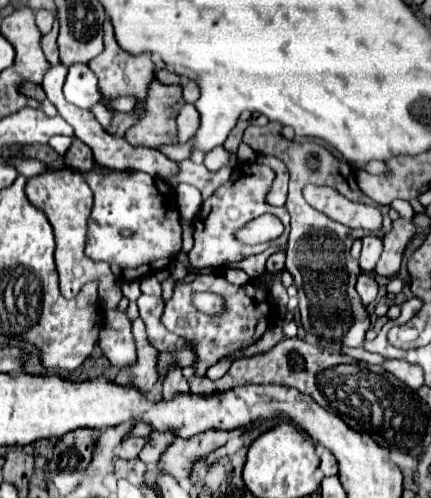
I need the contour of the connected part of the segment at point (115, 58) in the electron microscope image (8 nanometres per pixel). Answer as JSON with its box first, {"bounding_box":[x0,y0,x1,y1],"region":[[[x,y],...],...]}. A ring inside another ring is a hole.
{"bounding_box":[89,18,155,102],"region":[[[105,18],[103,24],[103,38],[105,38],[105,50],[89,62],[89,68],[99,78],[99,90],[103,94],[103,100],[113,100],[117,96],[137,96],[137,102],[143,102],[147,86],[151,80],[155,80],[155,66],[151,62],[151,54],[127,54],[113,36],[113,26],[109,18]]]}

